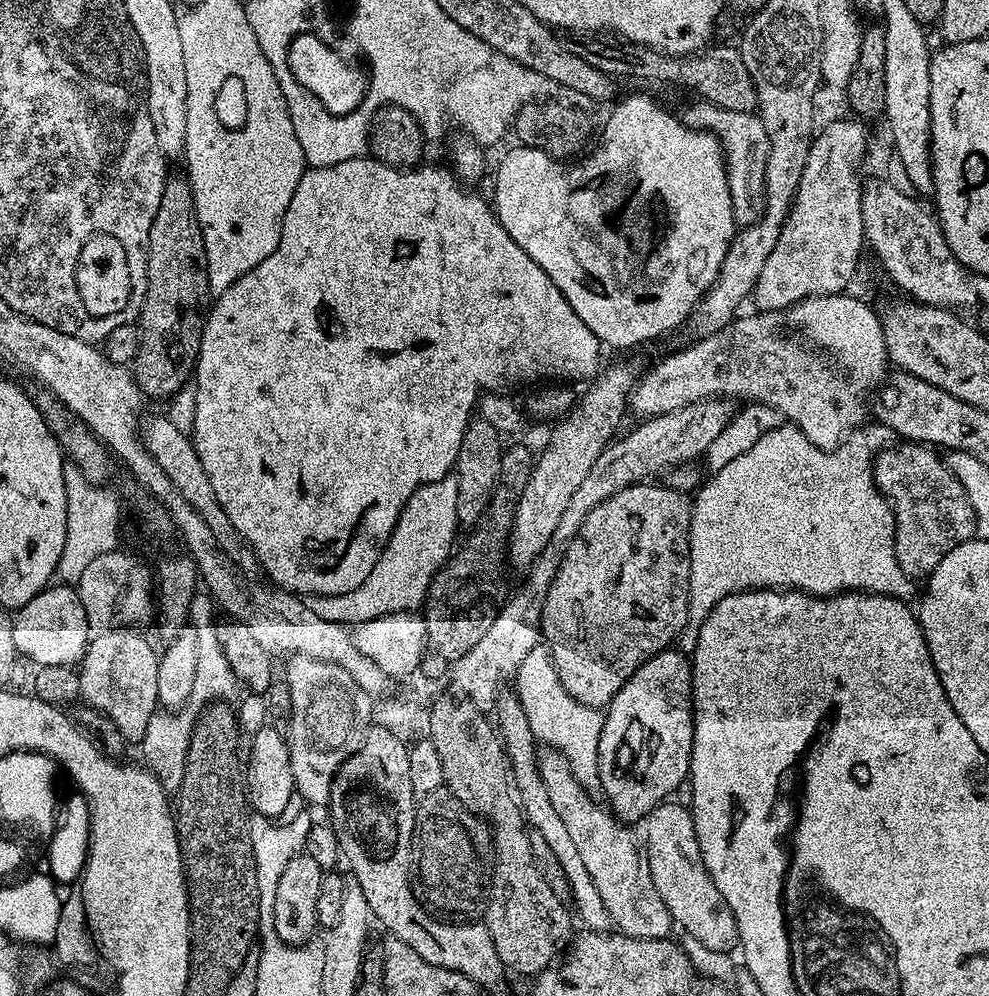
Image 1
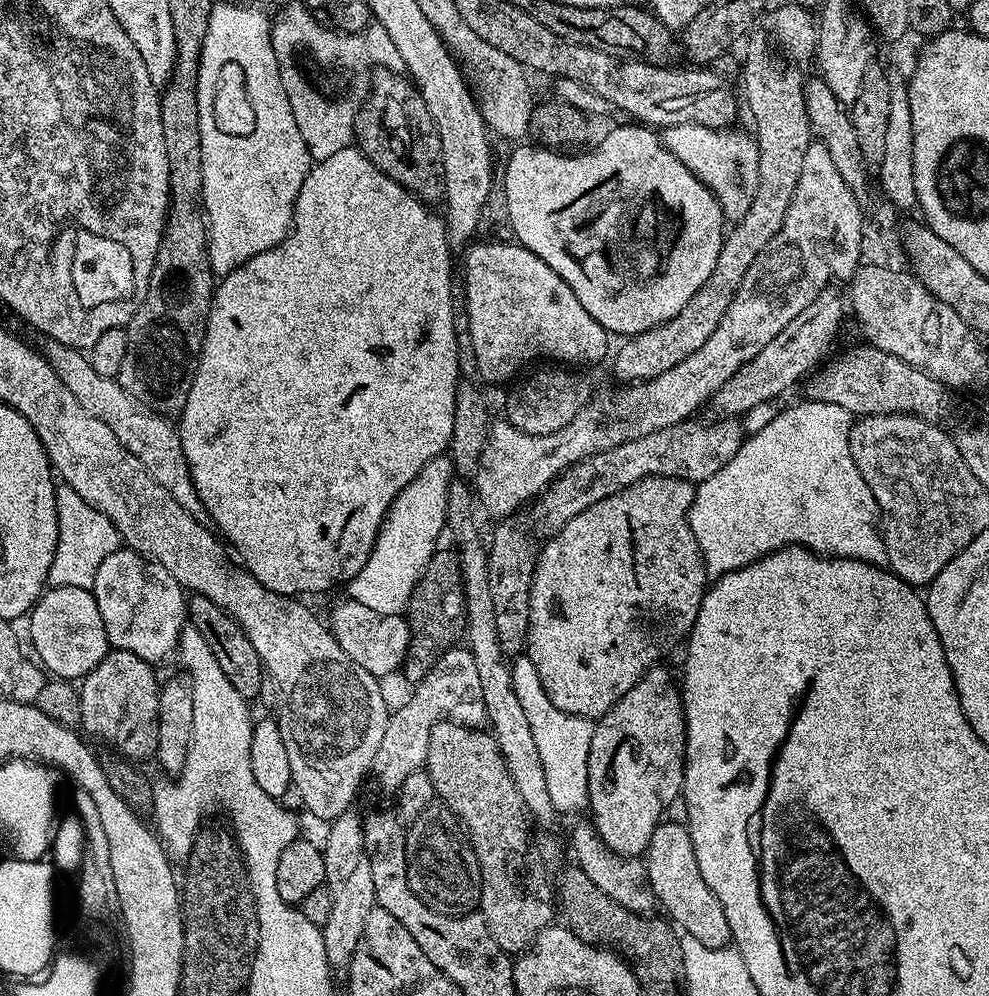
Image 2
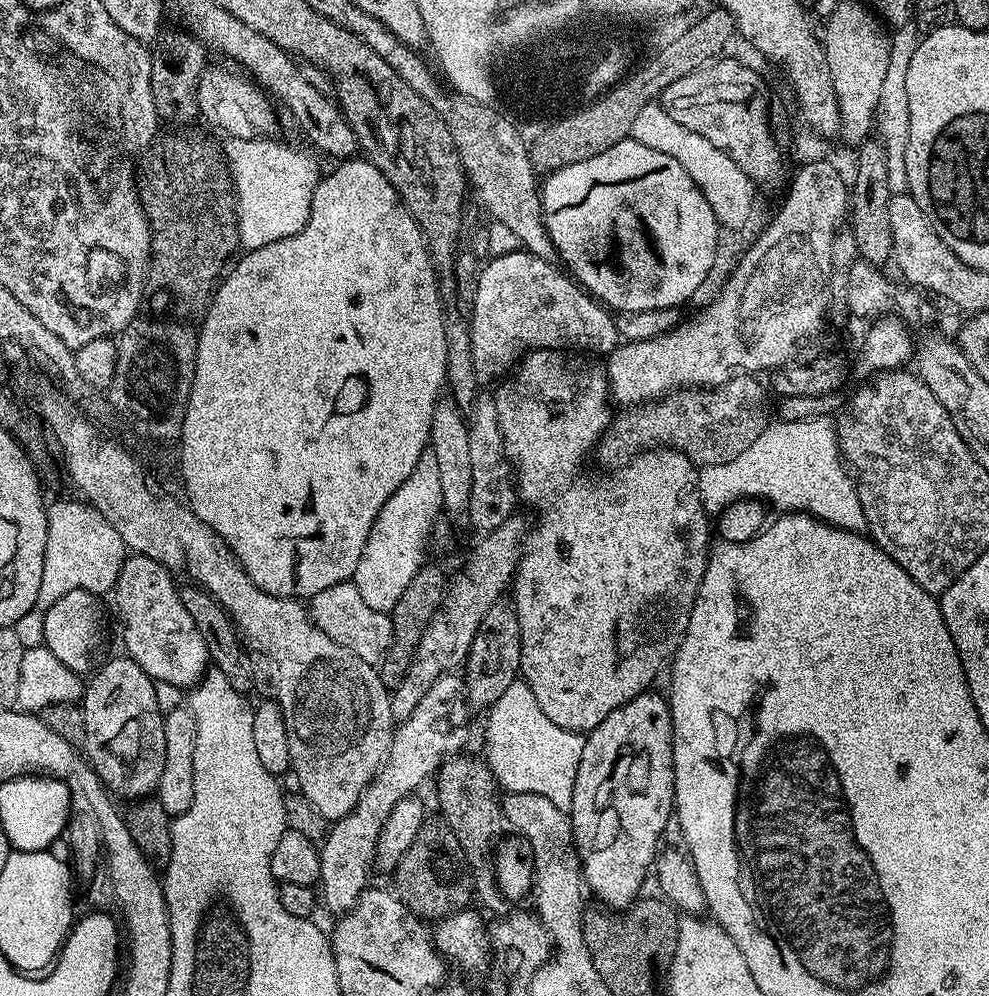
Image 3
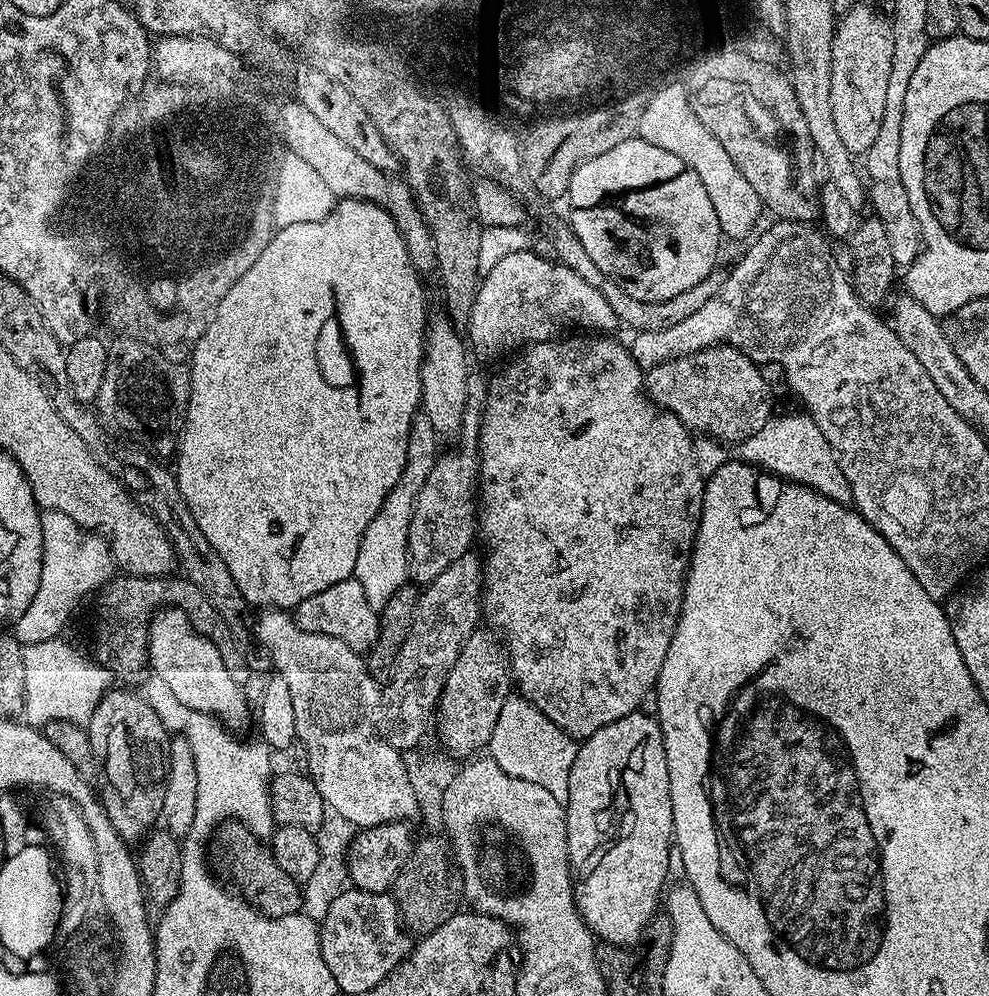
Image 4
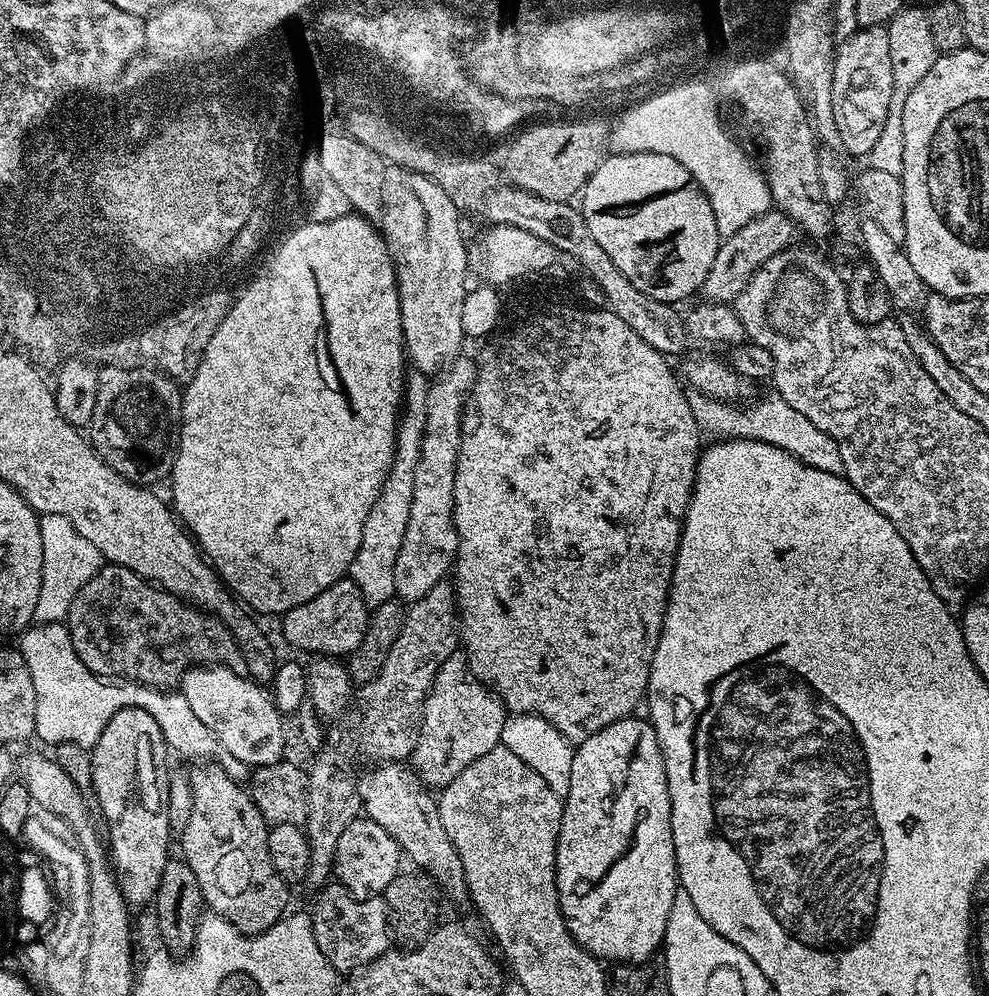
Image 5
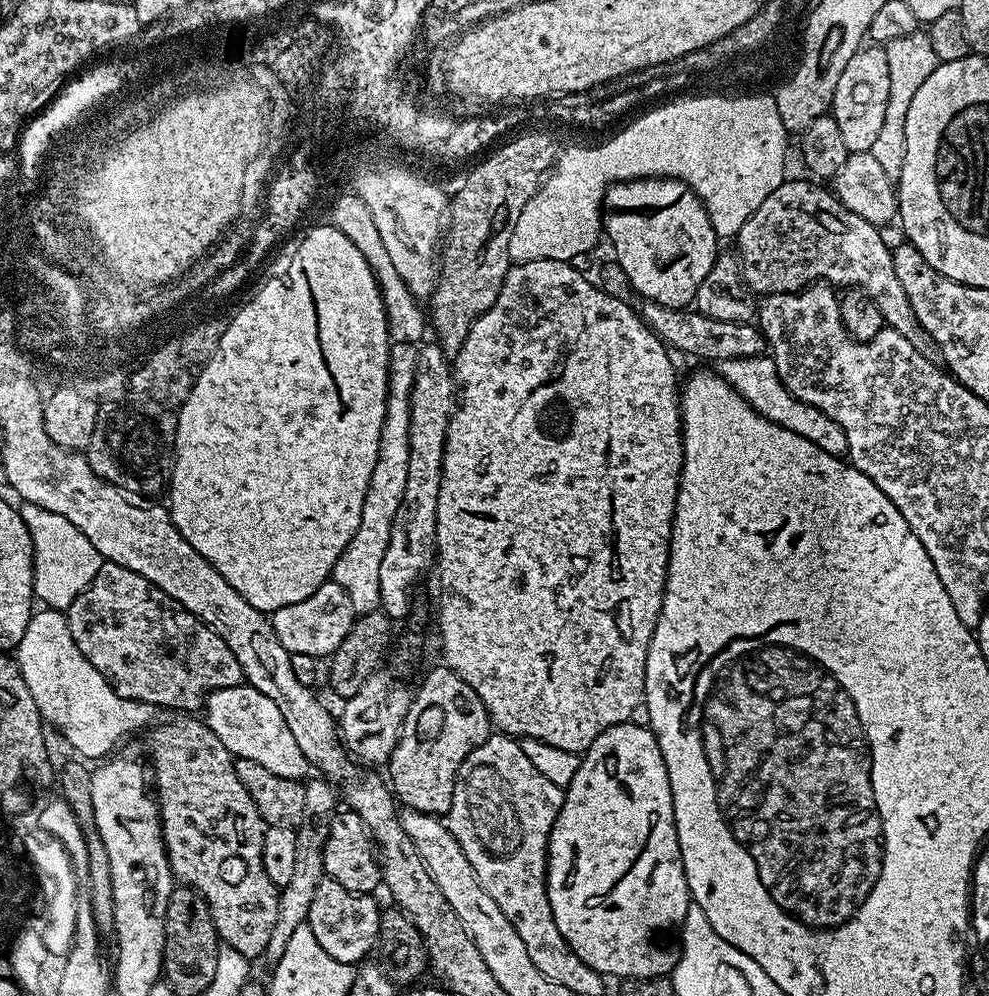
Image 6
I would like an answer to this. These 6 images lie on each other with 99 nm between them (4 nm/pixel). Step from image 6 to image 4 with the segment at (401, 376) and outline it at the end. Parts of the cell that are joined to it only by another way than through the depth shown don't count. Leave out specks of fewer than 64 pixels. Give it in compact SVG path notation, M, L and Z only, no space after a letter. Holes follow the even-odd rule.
M421 410L416 413L408 435L406 450L406 466L402 466L402 478L394 482L394 490L386 494L386 502L374 514L374 518L366 526L366 534L362 538L362 546L358 546L358 562L354 562L353 577L362 582L362 590L366 593L366 602L374 609L381 609L390 602L394 590L409 583L408 574L408 535L410 534L410 518L414 514L414 502L418 492L434 470L436 457L441 455L441 441L434 430L434 422Z

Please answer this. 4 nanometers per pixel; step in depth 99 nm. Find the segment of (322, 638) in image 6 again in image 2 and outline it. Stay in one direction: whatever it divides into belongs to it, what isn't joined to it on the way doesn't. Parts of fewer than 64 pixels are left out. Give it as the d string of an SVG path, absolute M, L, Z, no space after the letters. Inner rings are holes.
M347 598L341 600L341 604L336 604L332 608L332 624L330 620L330 631L338 646L342 646L342 650L346 650L346 654L350 654L350 658L354 658L358 666L362 666L362 670L370 670L370 674L374 674L377 678L385 678L384 676L390 675L391 672L399 673L408 647L412 644L412 632L408 629L407 619L403 615L378 614L378 610L362 606L362 602L354 602Z

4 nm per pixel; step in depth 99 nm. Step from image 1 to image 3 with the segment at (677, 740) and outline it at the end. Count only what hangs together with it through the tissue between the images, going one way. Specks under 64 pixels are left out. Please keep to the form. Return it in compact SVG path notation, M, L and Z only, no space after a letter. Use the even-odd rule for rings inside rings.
M649 690L618 706L614 714L584 736L582 762L578 762L578 778L574 778L570 819L576 852L580 855L580 871L587 891L591 895L593 892L605 909L624 910L636 903L644 879L653 871L663 831L674 813L675 803L672 715L667 699L656 690Z

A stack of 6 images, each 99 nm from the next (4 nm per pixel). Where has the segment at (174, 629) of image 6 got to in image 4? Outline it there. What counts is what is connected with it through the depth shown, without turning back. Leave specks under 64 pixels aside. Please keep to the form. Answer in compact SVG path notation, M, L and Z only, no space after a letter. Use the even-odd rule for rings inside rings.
M120 574L109 580L99 592L95 593L95 600L96 625L92 628L93 653L91 652L91 655L96 663L108 669L109 673L136 672L140 667L145 667L148 664L148 625L160 609L170 607L182 610L188 616L192 629L199 636L204 636L210 642L214 642L214 646L218 646L218 654L222 654L222 662L226 662L226 670L230 670L230 678L234 678L234 682L244 686L247 685L247 680L252 676L251 670L248 669L248 660L244 657L247 656L245 649L240 647L239 642L234 638L234 634L230 634L230 626L226 626L222 614L218 614L218 610L214 610L214 605L210 603L210 598L206 598L206 594L202 594L202 590L198 590L198 586L194 586L194 582L185 580L183 575L173 574L165 578L162 576Z

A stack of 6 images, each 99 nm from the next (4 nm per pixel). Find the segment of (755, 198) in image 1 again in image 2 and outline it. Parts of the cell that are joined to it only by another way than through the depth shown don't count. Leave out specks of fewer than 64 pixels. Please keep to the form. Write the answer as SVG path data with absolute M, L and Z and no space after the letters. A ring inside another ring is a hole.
M671 124L662 132L662 143L686 170L690 170L699 178L708 189L716 194L716 201L720 203L720 209L725 221L735 222L741 220L750 210L750 202L754 202L754 190L758 190L758 158L760 151L756 145L756 137L751 131L739 132L739 127L711 128L701 124Z

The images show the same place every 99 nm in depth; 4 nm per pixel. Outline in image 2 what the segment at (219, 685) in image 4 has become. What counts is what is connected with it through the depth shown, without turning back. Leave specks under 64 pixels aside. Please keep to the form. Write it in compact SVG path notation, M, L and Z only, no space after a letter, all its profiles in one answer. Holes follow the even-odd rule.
M121 546L98 566L90 590L98 602L102 626L106 626L106 638L113 649L133 652L149 662L164 660L177 651L186 627L186 592L166 566Z

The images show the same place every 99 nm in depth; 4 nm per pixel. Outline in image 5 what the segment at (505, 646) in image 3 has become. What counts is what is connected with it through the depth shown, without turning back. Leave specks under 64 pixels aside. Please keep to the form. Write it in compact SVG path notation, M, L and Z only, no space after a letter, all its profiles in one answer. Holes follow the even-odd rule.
M454 654L442 662L428 696L424 699L424 709L420 711L420 733L410 757L410 768L416 779L432 790L443 790L447 784L454 782L470 762L490 750L501 747L502 726L506 719L506 709L500 697L468 669L468 662L463 655Z

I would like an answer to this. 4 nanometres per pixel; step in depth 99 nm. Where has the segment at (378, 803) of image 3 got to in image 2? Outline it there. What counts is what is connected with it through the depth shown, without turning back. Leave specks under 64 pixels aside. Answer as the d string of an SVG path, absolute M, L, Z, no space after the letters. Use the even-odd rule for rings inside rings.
M453 646L441 651L435 657L432 669L421 675L420 683L411 689L412 697L393 711L386 722L386 734L382 734L382 746L378 746L378 754L374 754L371 775L386 791L395 793L410 778L410 774L421 771L426 765L426 750L430 746L430 730L439 720L454 720L467 728L480 728L485 723L484 699L482 698L482 681L478 678L478 670L474 666L472 653L464 646ZM355 811L343 812L337 820L332 821L330 839L322 849L326 862L325 885L330 890L330 918L323 926L324 941L326 942L326 958L337 977L347 977L350 958L354 950L358 950L358 938L362 938L362 930L366 930L366 918L370 918L372 909L377 907L374 894L374 877L370 875L370 858L368 849L364 847L364 826L361 817L355 816Z

